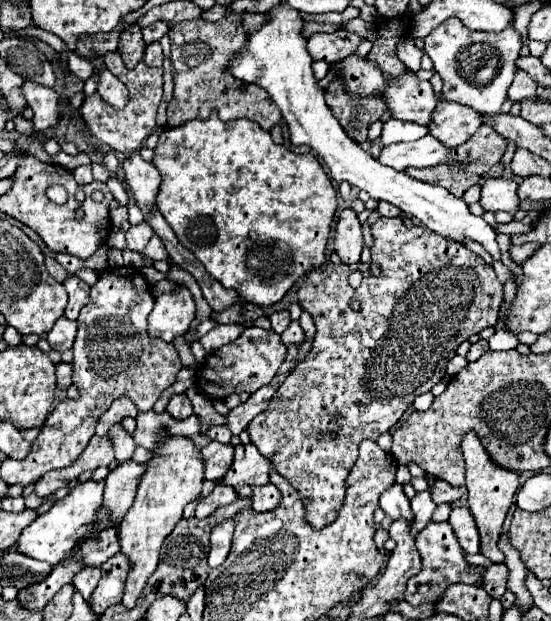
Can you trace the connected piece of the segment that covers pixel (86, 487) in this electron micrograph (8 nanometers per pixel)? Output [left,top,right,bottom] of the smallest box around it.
[17,480,105,566]

